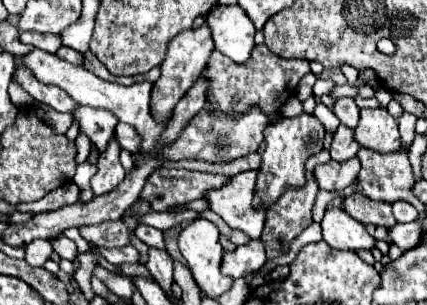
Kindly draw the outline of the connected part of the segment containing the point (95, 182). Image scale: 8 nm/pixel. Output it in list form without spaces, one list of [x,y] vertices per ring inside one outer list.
[[[112,138],[106,152],[100,154],[98,158],[98,172],[96,176],[92,178],[92,190],[96,196],[100,194],[106,194],[110,190],[114,190],[126,176],[122,164],[120,164],[120,148],[118,148],[118,142]]]

